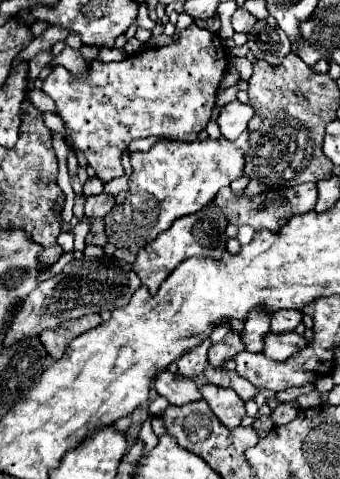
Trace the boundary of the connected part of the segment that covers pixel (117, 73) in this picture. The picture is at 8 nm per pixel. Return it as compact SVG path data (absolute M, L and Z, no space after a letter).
M192 23L186 31L182 31L180 39L172 45L148 47L118 63L102 63L100 59L92 61L88 79L78 79L66 67L56 65L50 71L50 75L44 79L42 91L56 103L56 115L64 121L66 139L70 147L74 151L82 151L88 165L96 171L98 179L102 183L108 183L124 175L120 159L122 153L128 149L128 145L136 139L158 135L158 137L194 141L196 135L210 121L216 101L216 89L224 77L226 67L228 67L228 55L226 47L222 45L222 39L216 33Z

